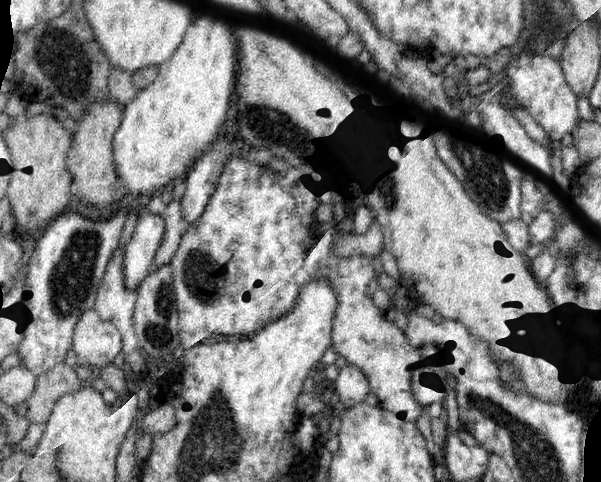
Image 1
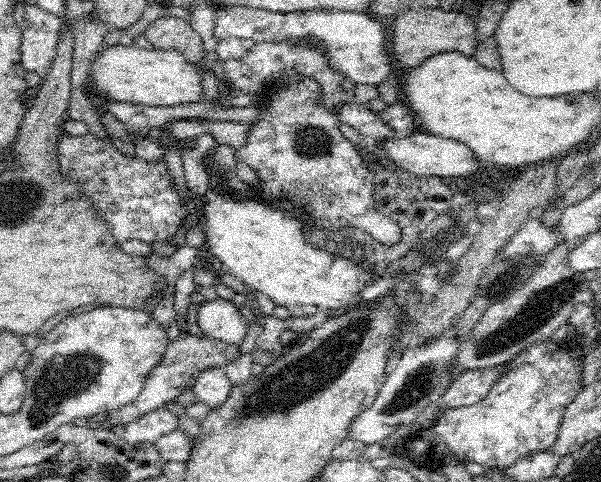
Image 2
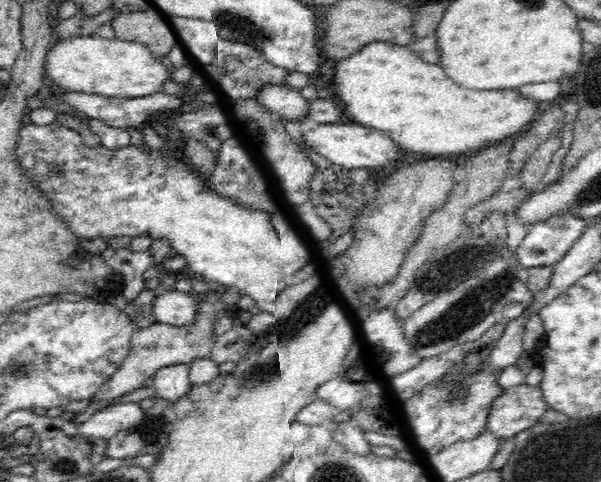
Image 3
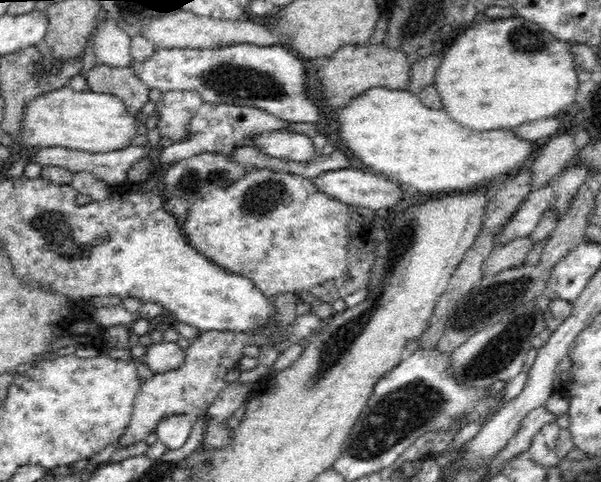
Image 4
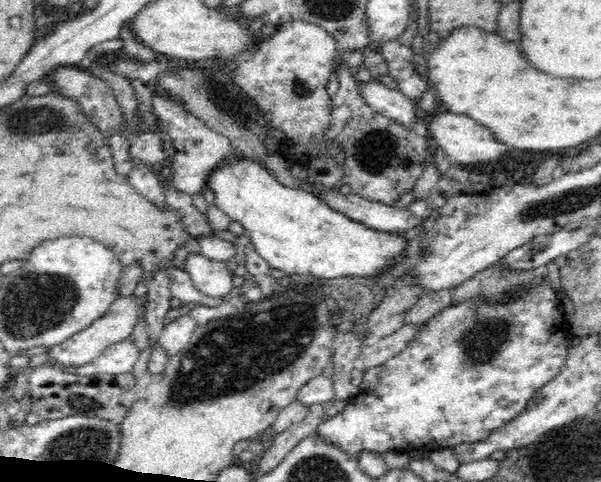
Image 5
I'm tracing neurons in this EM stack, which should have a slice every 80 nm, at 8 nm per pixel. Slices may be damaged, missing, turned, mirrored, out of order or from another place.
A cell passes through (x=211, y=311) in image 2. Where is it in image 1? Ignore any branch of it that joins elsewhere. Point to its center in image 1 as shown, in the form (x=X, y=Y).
(x=351, y=385)

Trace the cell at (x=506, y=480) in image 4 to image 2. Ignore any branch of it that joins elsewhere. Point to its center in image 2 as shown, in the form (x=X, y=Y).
(x=540, y=465)

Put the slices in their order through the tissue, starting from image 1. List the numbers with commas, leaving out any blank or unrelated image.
1, 4, 3, 2, 5

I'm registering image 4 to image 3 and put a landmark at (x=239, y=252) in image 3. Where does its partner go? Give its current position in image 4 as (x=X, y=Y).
(x=229, y=302)

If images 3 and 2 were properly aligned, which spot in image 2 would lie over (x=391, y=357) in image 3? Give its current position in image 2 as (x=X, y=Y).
(x=464, y=362)

